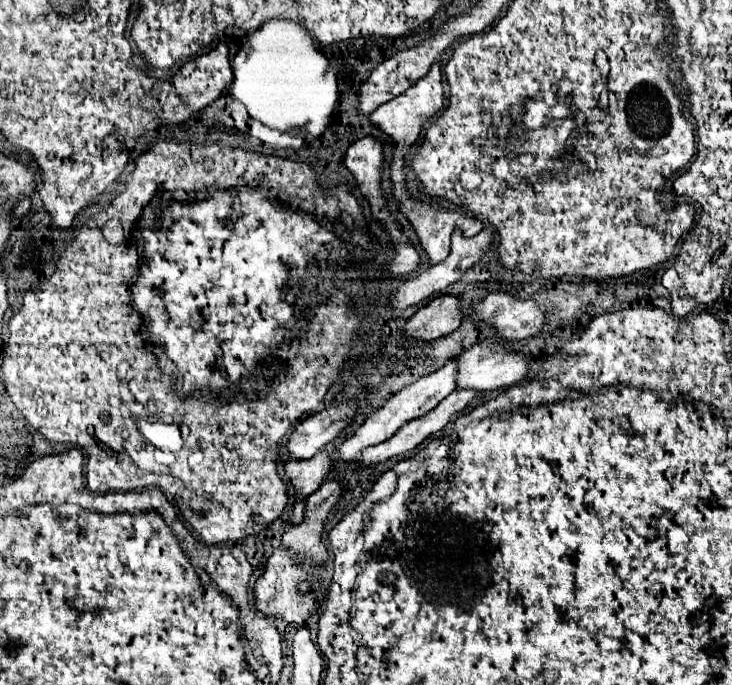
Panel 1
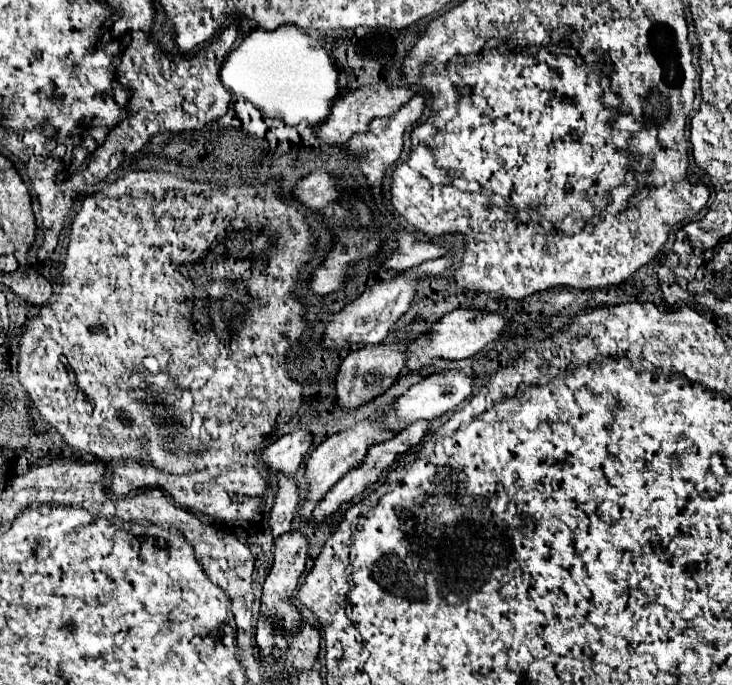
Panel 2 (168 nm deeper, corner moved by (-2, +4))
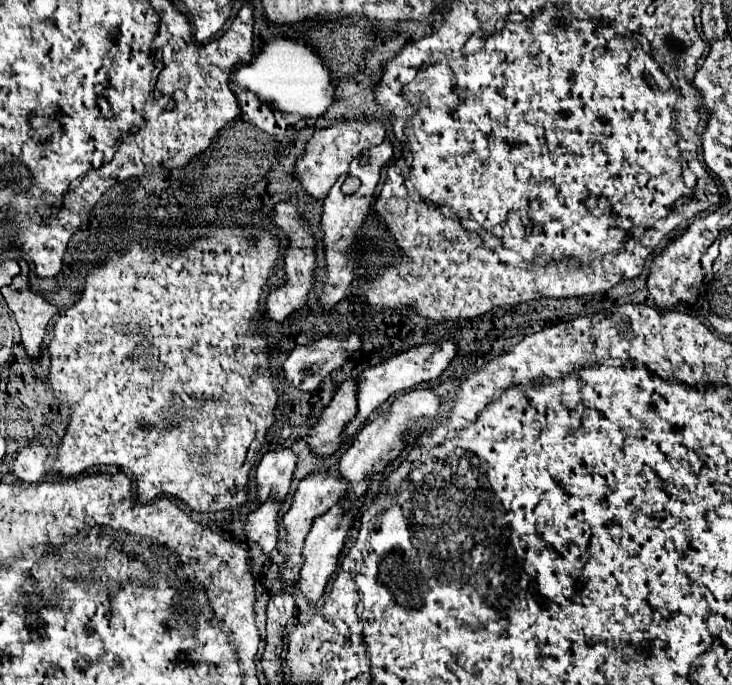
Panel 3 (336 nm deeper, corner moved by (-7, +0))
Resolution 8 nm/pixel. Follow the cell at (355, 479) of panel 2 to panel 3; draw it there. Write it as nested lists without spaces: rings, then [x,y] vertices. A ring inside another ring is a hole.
[[[347,499],[339,501],[339,503],[335,505],[335,509],[329,509],[327,515],[317,517],[317,519],[313,521],[313,527],[311,527],[311,531],[309,531],[309,535],[307,535],[307,539],[305,539],[303,551],[301,551],[301,553],[303,553],[303,567],[301,567],[301,571],[299,571],[299,583],[297,583],[297,587],[299,587],[299,591],[309,599],[311,605],[315,605],[315,603],[323,597],[325,585],[327,585],[331,573],[333,573],[335,567],[337,567],[337,559],[339,559],[339,553],[341,553],[341,549],[343,549],[345,535],[347,535],[347,531],[349,531],[349,527],[351,527],[351,521],[353,521],[357,509],[361,507],[361,499],[359,499],[347,513],[343,513],[343,505],[347,505]]]

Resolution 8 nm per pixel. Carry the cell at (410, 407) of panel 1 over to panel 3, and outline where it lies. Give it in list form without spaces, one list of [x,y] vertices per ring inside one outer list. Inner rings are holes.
[[[337,469],[325,471],[325,473],[315,473],[315,475],[307,477],[307,479],[303,479],[299,483],[299,487],[297,487],[297,491],[293,495],[293,505],[291,505],[291,509],[281,519],[281,523],[283,523],[283,527],[287,531],[287,545],[289,545],[287,561],[285,561],[285,571],[281,575],[285,585],[295,585],[297,579],[299,579],[297,573],[299,573],[299,565],[301,565],[301,549],[303,549],[303,541],[305,541],[309,529],[311,529],[311,523],[315,521],[315,517],[327,513],[343,497],[345,489],[347,489],[347,485],[341,481]]]

